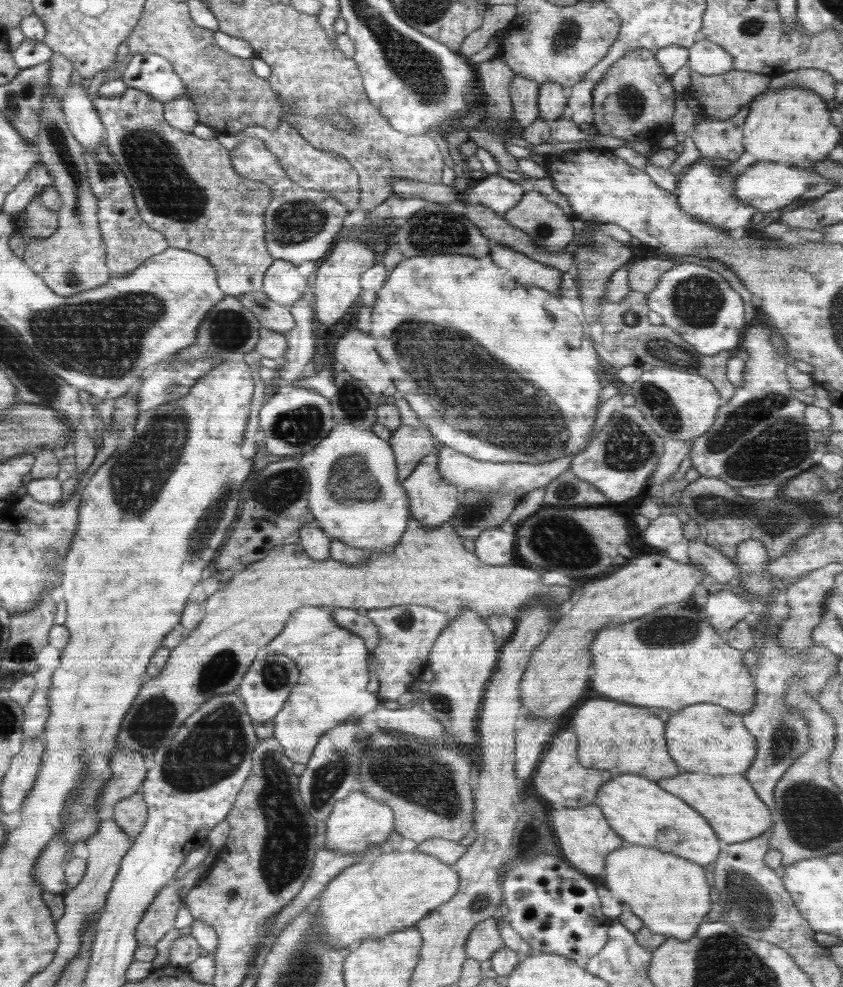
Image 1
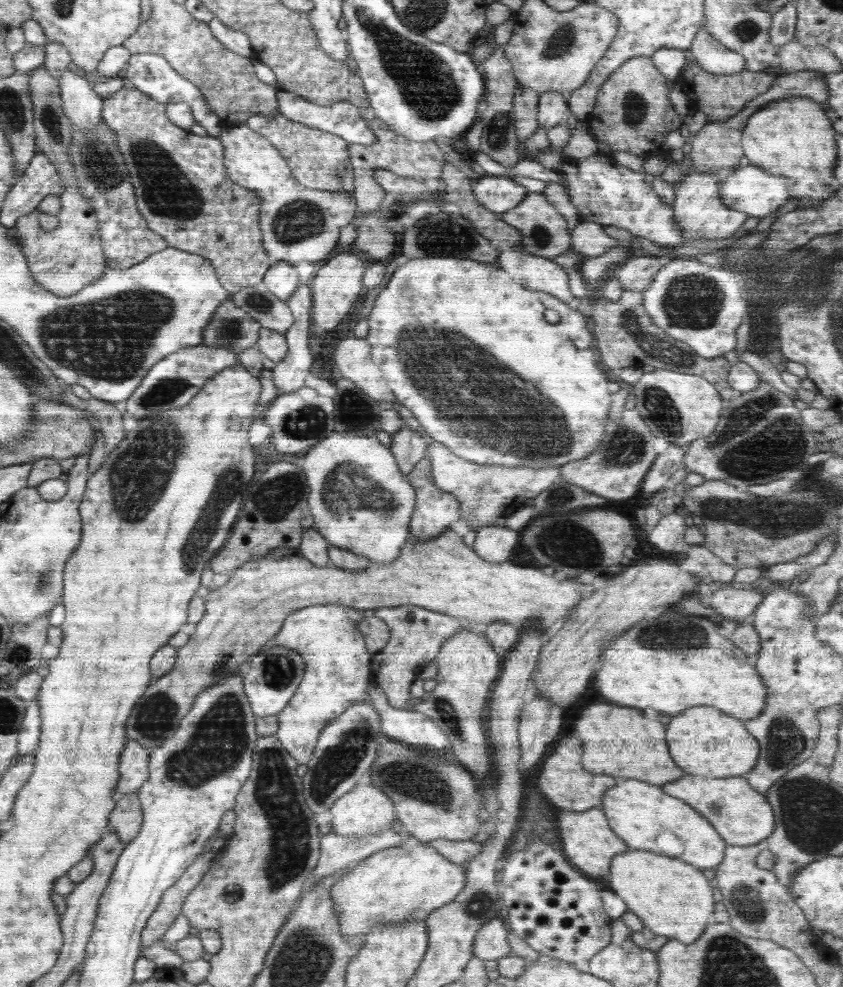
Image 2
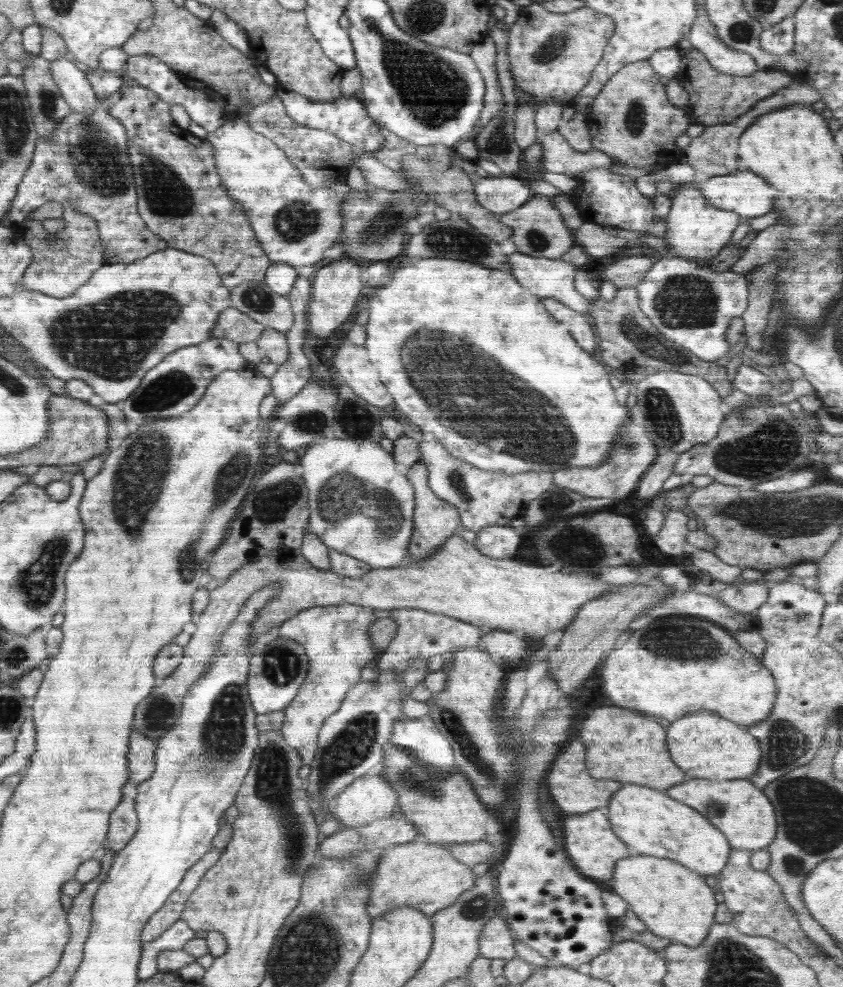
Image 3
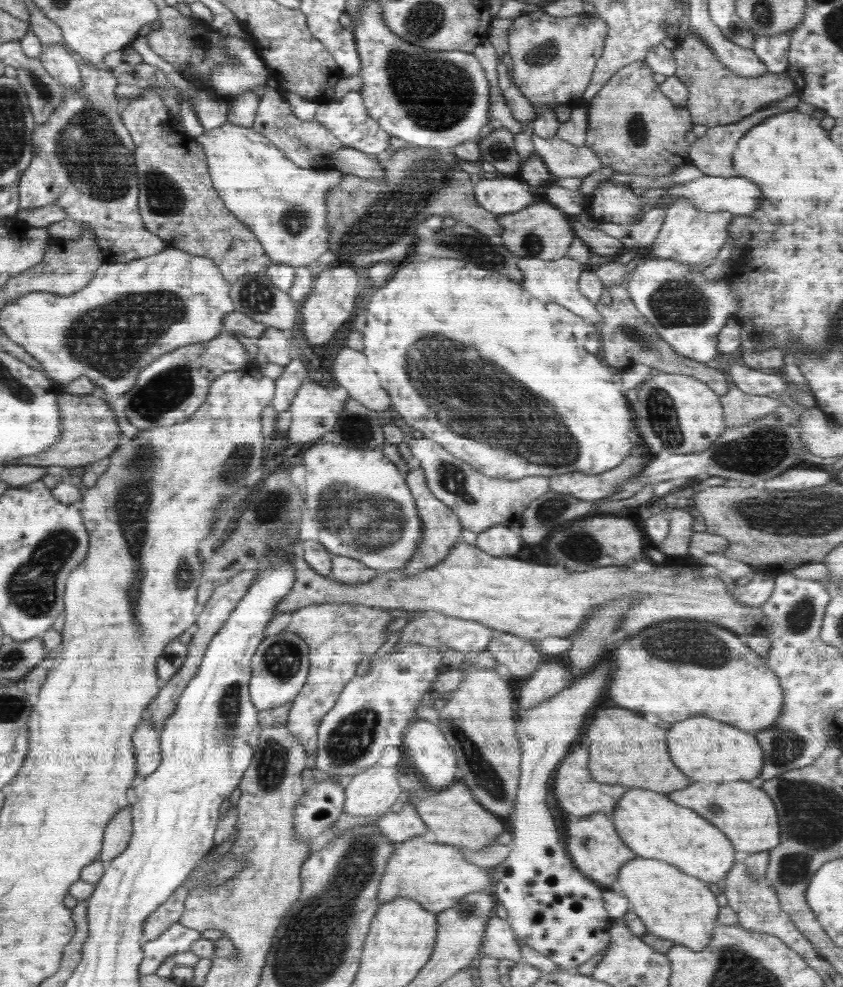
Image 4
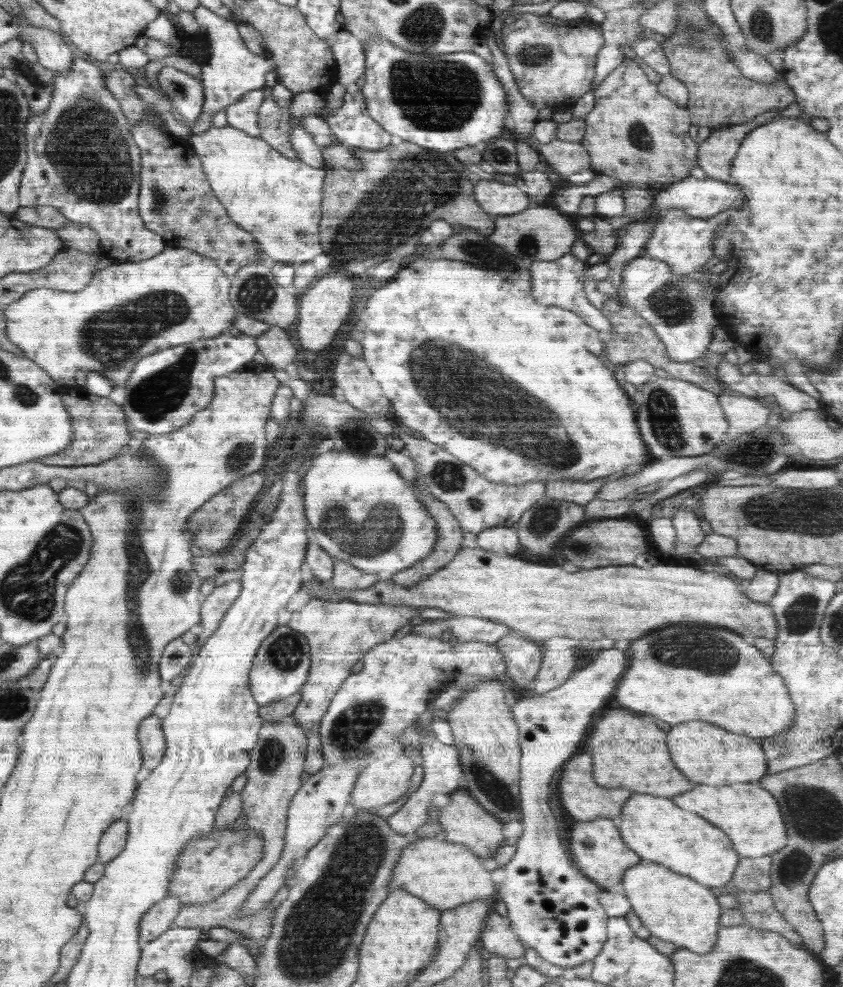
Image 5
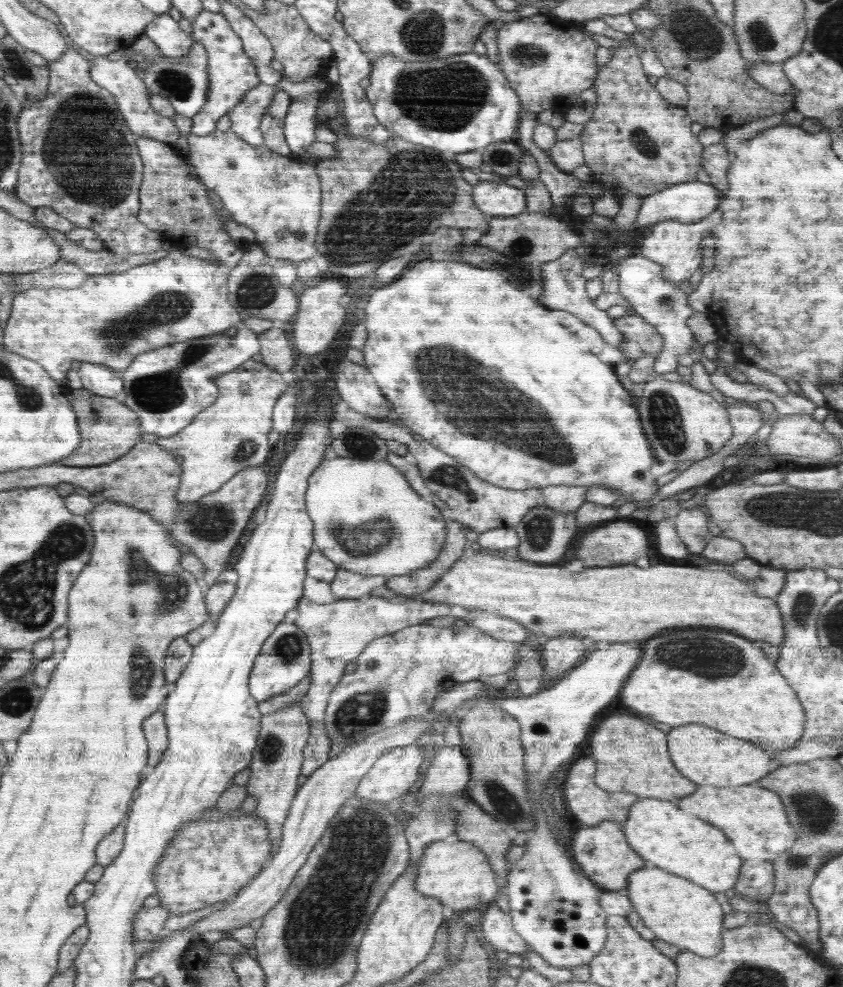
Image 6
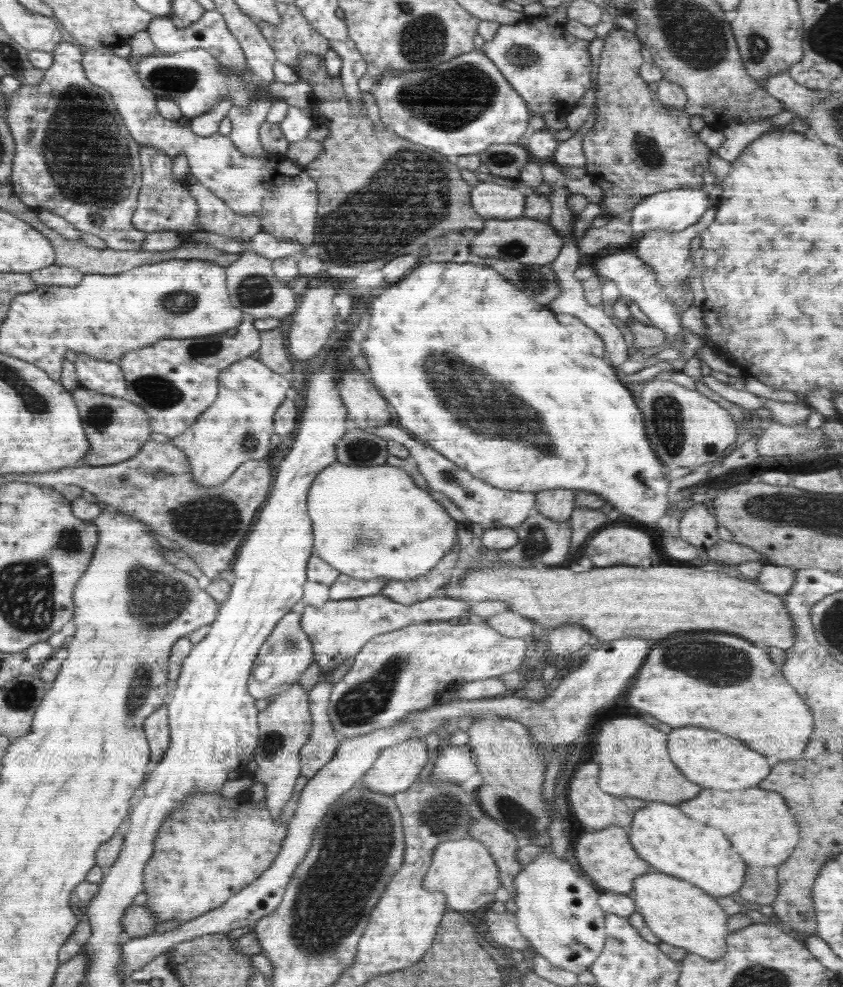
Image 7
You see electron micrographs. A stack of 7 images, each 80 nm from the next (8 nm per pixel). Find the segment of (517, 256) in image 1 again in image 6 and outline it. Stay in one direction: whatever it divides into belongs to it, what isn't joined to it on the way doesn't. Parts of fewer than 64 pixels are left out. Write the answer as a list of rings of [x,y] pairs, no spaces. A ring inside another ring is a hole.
[[[570,248],[568,253],[562,254],[560,258],[553,262],[544,263],[542,266],[542,281],[544,282],[544,292],[539,296],[538,303],[547,309],[566,311],[576,316],[587,326],[595,328],[609,346],[617,348],[622,341],[621,332],[614,325],[613,319],[606,311],[598,309],[593,300],[587,295],[586,280],[581,273],[586,268],[583,258],[578,255],[576,248]]]

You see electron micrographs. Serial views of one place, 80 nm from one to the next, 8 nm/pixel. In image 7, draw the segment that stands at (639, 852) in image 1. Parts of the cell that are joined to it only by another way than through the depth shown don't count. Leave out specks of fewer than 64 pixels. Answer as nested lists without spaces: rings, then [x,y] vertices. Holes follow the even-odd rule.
[[[655,871],[637,876],[630,894],[633,897],[635,912],[644,917],[648,928],[662,942],[686,949],[688,953],[711,961],[726,954],[726,936],[730,933],[727,929],[729,917],[716,903],[716,898],[695,884]]]

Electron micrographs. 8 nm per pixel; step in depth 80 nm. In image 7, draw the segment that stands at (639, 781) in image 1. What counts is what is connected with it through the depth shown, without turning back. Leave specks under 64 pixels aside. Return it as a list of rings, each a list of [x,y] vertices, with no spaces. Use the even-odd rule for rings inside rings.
[[[648,802],[633,814],[632,822],[626,829],[638,856],[655,871],[691,882],[714,898],[735,897],[742,886],[749,866],[736,854],[734,846],[726,840],[726,836],[718,828],[694,822],[677,806]]]

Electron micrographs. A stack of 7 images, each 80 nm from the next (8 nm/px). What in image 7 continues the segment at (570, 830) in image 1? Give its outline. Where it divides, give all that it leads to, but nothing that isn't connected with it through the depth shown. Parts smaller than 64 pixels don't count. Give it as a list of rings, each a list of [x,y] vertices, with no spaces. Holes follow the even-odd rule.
[[[612,825],[600,830],[585,829],[575,842],[573,850],[572,860],[578,871],[588,876],[595,885],[612,893],[628,895],[633,889],[633,882],[637,876],[655,872],[654,868],[642,860],[634,850],[625,827]]]

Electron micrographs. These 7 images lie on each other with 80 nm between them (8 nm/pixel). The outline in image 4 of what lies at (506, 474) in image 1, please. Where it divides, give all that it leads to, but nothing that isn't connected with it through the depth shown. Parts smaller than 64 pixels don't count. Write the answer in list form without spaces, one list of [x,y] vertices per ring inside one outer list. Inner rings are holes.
[[[417,434],[414,438],[408,438],[408,442],[413,457],[420,461],[419,467],[425,471],[425,478],[428,480],[429,489],[457,514],[461,526],[473,533],[482,533],[484,530],[495,525],[510,527],[513,522],[520,520],[523,512],[533,500],[549,491],[549,478],[547,476],[525,476],[516,480],[492,478],[478,472],[465,460],[456,458],[447,450],[444,450],[444,447],[435,440]]]

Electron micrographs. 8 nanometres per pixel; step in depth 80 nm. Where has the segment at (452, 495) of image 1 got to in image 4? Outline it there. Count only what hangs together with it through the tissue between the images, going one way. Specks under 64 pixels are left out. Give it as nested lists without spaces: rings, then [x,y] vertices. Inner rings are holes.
[[[422,468],[410,469],[405,478],[412,488],[421,521],[425,523],[425,533],[424,537],[421,538],[421,546],[416,550],[412,560],[402,569],[405,575],[412,576],[420,573],[421,570],[433,568],[434,565],[444,561],[449,556],[450,549],[460,541],[460,533],[464,528],[460,524],[457,514],[429,489],[428,480],[425,478],[425,471]]]

